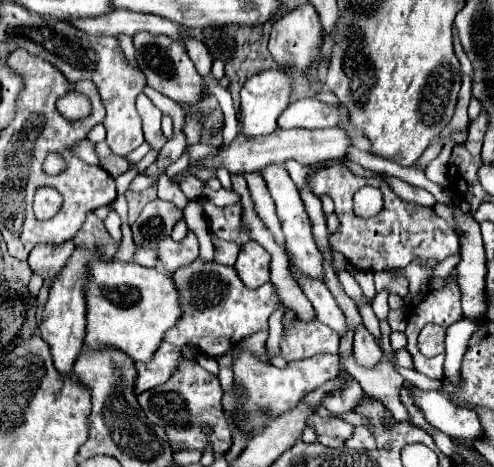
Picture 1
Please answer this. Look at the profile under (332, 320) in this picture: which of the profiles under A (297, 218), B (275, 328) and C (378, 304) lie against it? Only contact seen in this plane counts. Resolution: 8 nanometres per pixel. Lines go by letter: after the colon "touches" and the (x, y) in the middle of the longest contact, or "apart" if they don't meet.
A: touches (309, 278)
B: apart
C: apart

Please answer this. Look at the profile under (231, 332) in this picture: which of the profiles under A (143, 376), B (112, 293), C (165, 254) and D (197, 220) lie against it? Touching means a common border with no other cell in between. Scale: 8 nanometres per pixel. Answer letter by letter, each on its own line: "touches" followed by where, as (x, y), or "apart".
A: touches (173, 344)
B: touches (179, 306)
C: touches (183, 265)
D: touches (205, 259)

